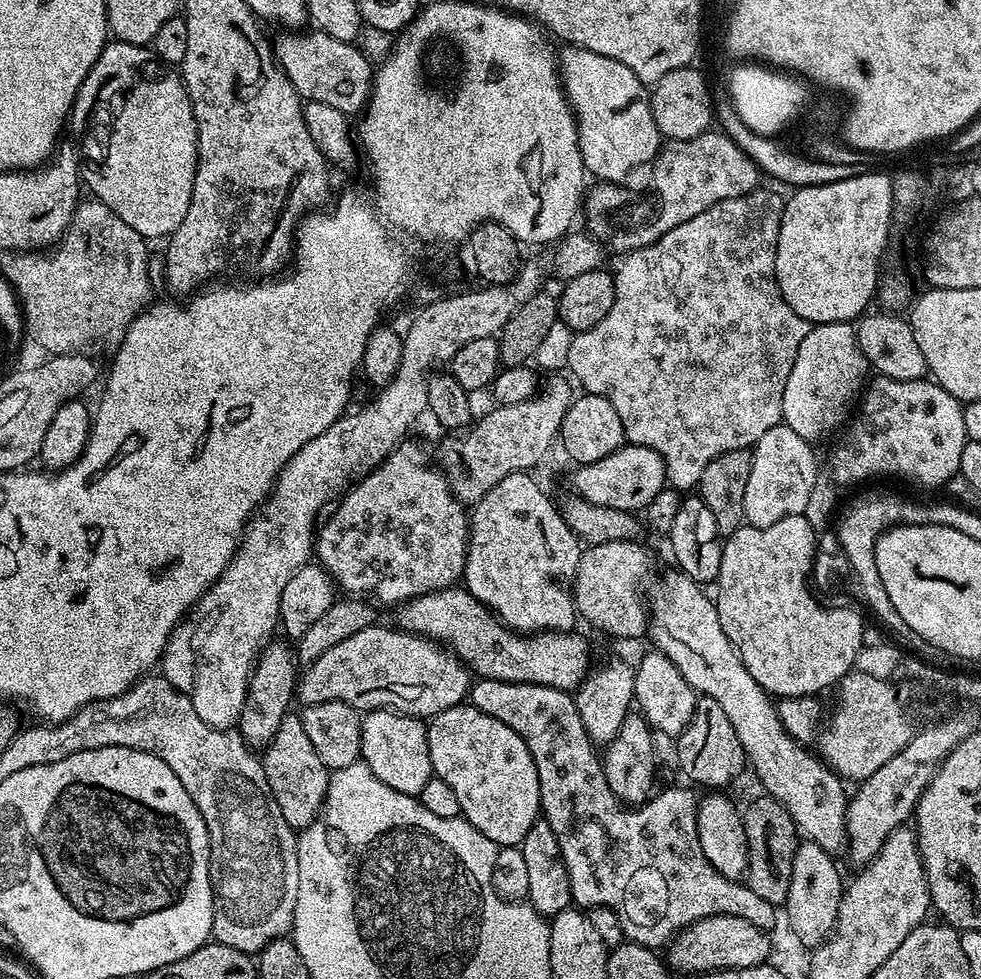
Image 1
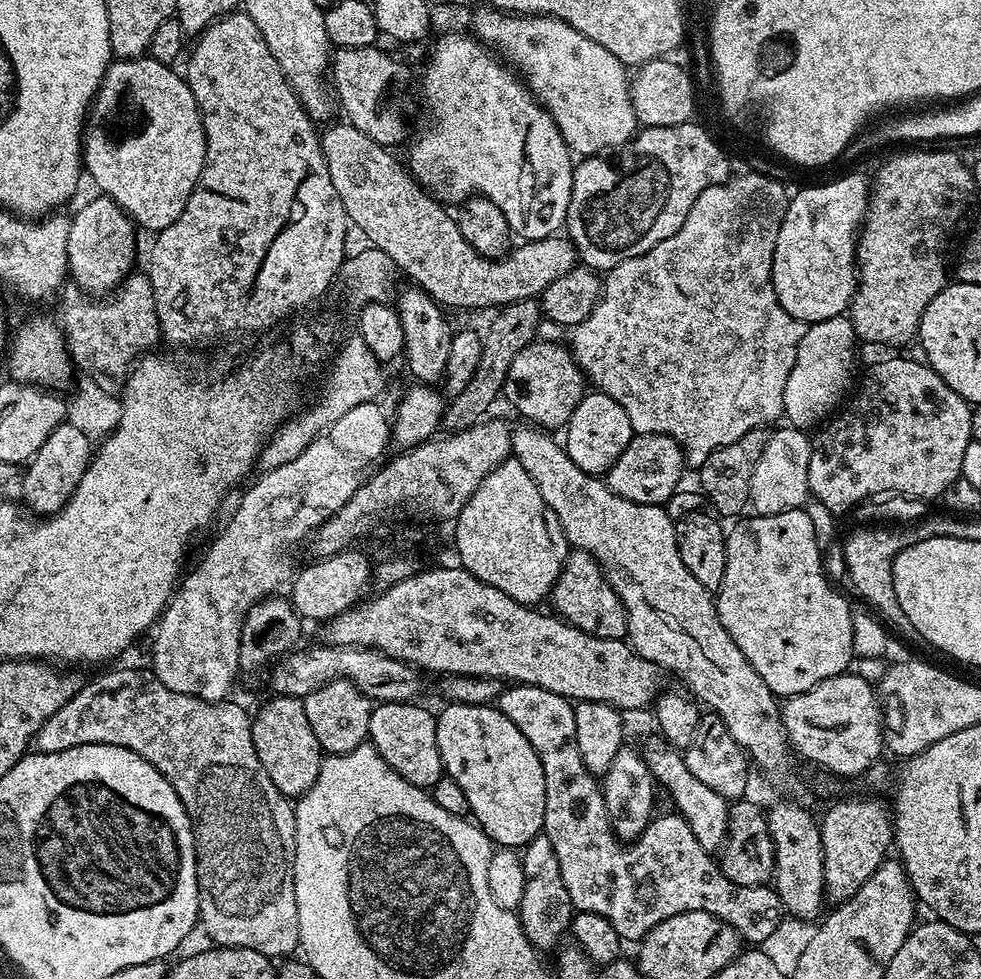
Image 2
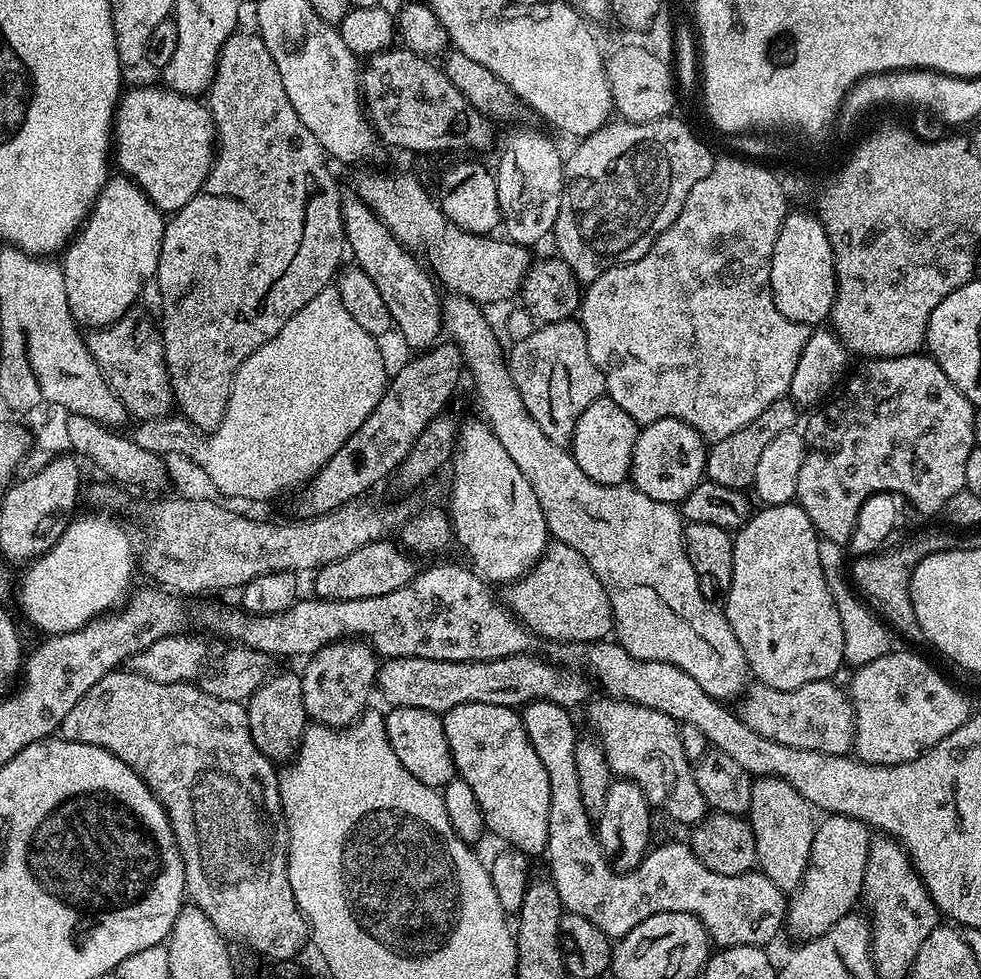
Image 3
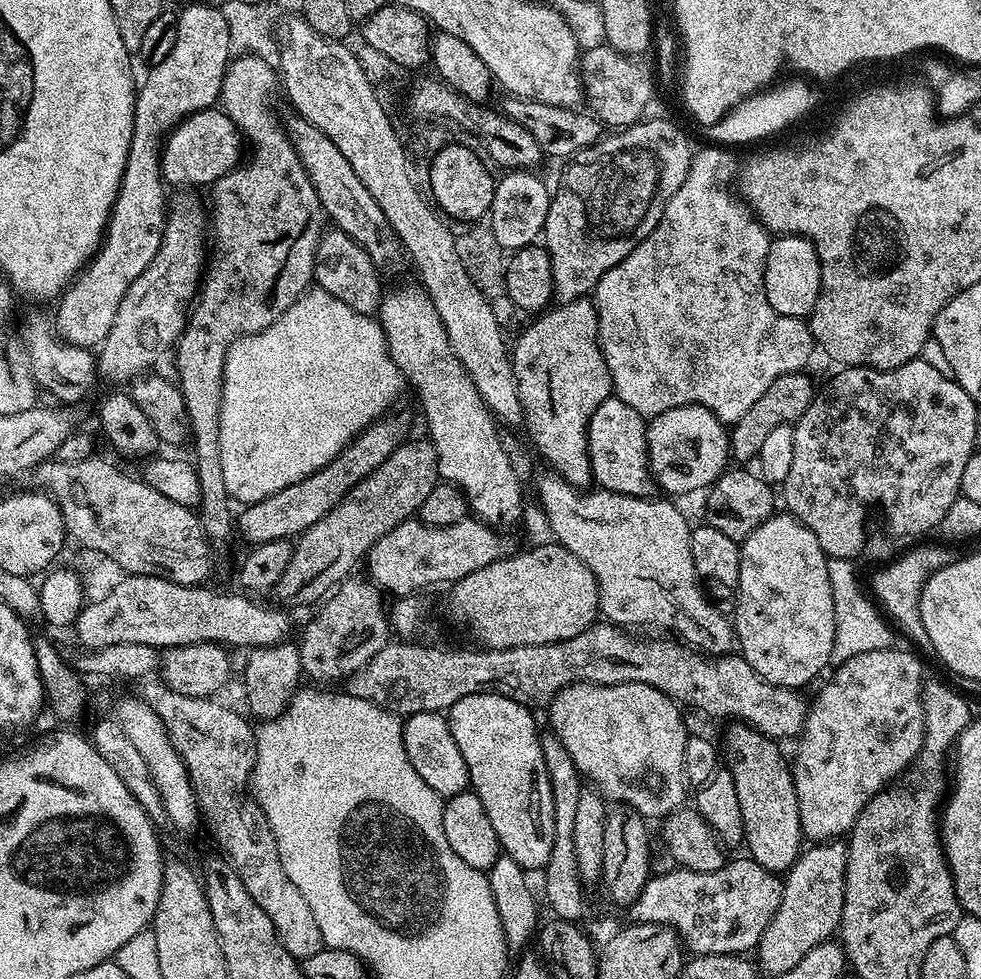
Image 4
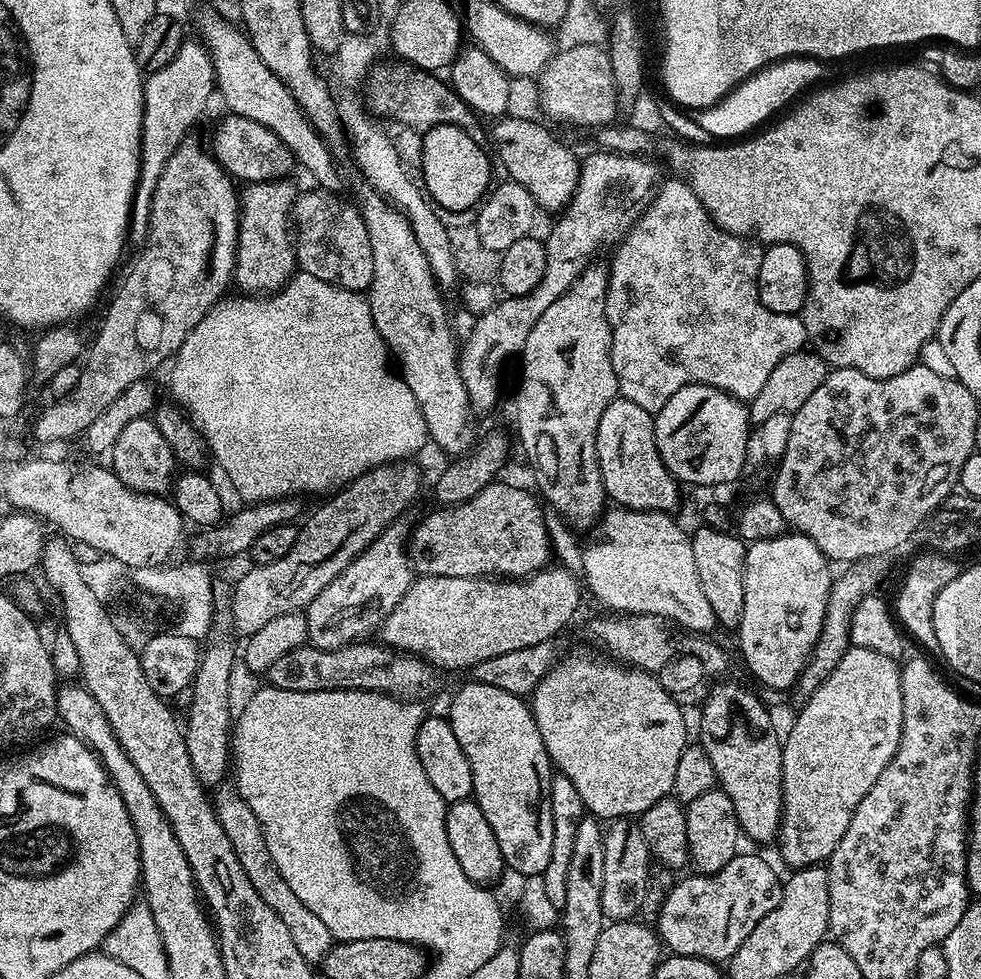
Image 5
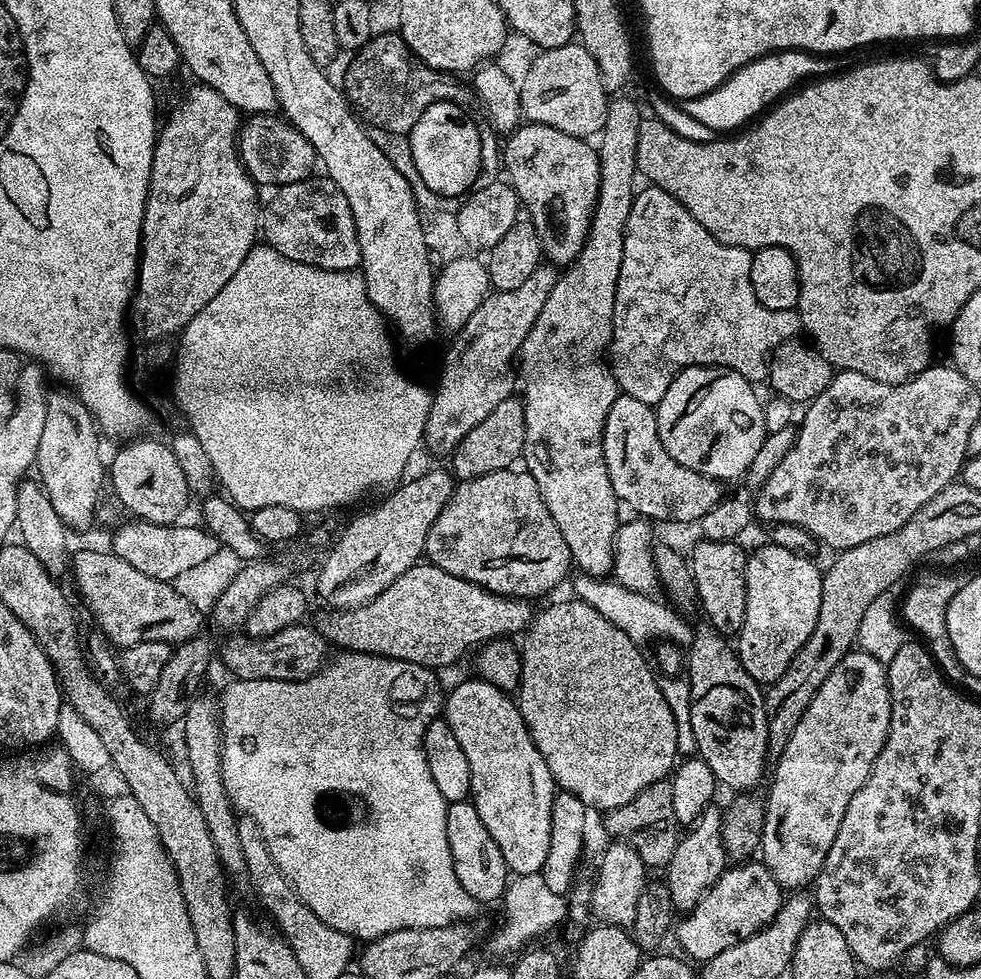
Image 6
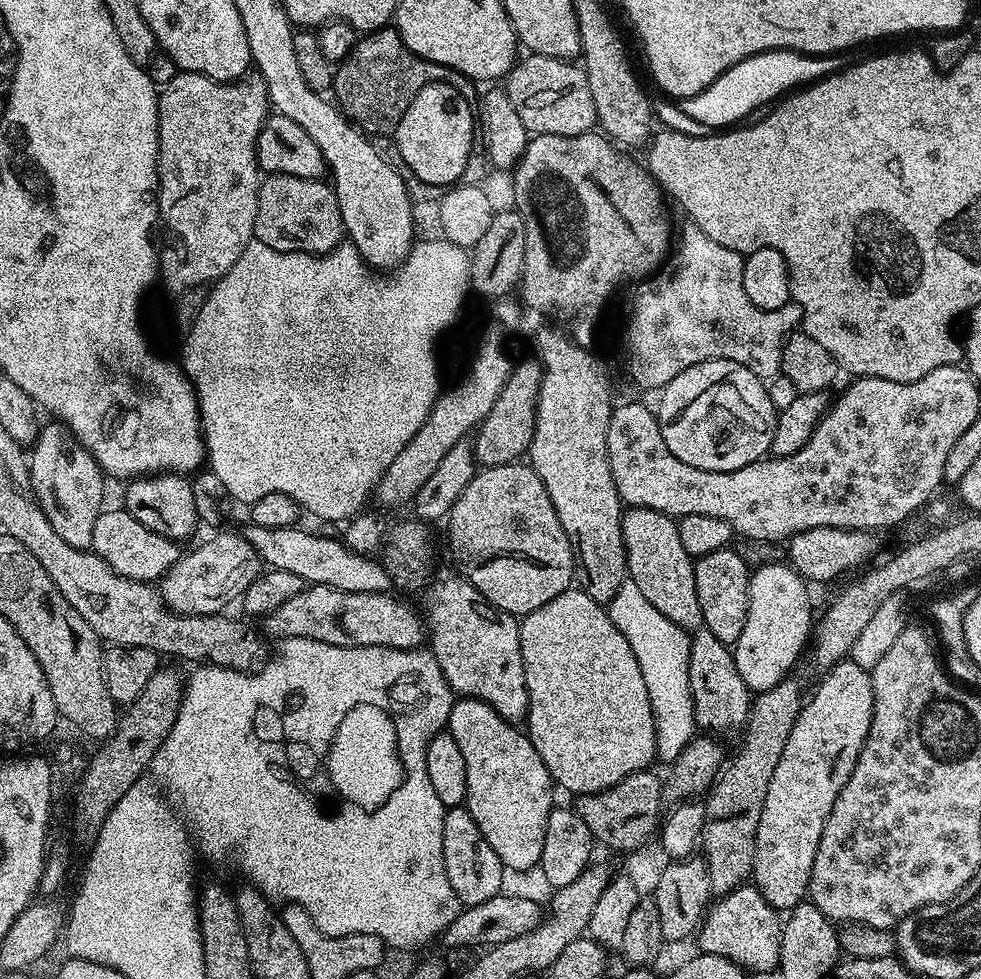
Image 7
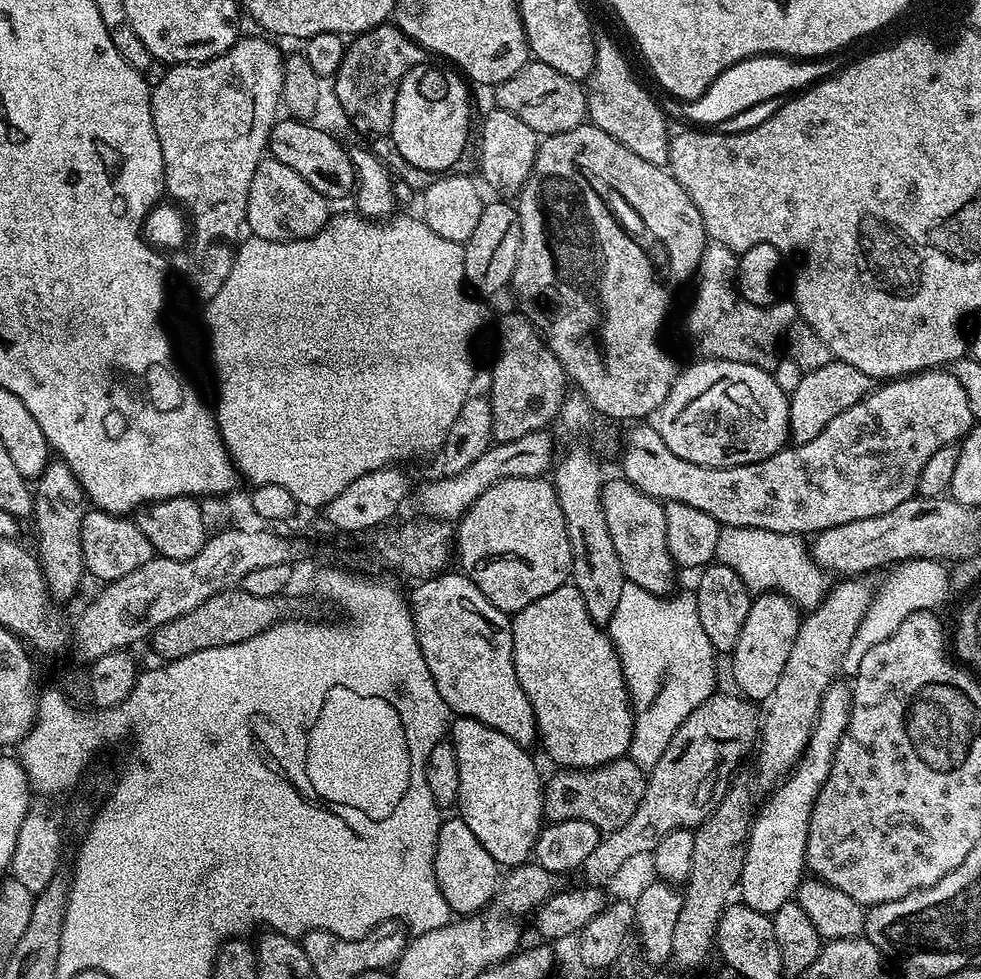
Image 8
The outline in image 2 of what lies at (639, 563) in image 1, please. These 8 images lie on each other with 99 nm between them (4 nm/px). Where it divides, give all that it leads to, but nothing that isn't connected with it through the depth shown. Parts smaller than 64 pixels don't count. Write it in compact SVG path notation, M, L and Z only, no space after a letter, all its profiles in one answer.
M572 550L568 553L568 561L560 571L560 577L552 588L550 604L553 604L555 615L565 619L578 630L588 632L591 636L607 640L624 640L628 635L628 619L626 610L614 594L610 582L604 577L600 563L593 556Z

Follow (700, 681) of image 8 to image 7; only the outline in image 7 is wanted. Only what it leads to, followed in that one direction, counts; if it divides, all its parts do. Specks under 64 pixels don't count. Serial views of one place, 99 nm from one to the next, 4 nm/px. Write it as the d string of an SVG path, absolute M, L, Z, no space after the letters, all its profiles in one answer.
M625 579L624 584L618 586L618 594L614 594L606 607L614 626L618 626L626 642L630 642L630 650L634 650L634 658L646 681L646 694L650 694L650 710L654 714L656 760L676 760L698 732L690 694L689 633L674 626L670 618L658 614L658 610L650 606L646 598L642 598L642 590L638 590L638 586L634 586L630 579Z

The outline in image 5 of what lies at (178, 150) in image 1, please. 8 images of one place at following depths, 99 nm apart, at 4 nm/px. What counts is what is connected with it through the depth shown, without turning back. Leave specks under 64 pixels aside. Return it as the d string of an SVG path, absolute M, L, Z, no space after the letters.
M228 114L225 117L212 136L210 151L233 181L257 184L263 180L282 180L293 175L291 172L292 168L297 167L296 159L286 142L274 134L274 130L266 130L262 122L250 122L250 118L245 116Z

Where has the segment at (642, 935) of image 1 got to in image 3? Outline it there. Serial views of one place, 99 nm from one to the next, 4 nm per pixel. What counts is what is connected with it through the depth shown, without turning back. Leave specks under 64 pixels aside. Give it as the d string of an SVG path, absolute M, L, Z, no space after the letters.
M549 700L525 704L520 712L526 734L542 766L546 766L546 778L550 778L546 872L558 890L558 898L562 898L564 911L590 918L609 938L630 934L638 922L646 922L646 918L659 912L693 912L706 926L713 945L720 948L768 946L780 928L782 932L785 927L786 894L759 870L741 876L723 876L706 870L687 843L653 847L634 870L636 888L628 892L628 912L616 912L616 895L620 892L618 876L609 857L604 855L593 817L588 815L586 806L582 806L582 793L578 790L578 766L574 766L578 733L572 715L569 709Z

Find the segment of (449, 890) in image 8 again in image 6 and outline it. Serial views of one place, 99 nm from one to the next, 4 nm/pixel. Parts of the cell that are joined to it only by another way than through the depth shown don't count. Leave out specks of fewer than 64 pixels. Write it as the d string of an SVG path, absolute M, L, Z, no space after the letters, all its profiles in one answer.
M471 799L449 804L446 838L450 842L450 854L454 858L454 874L458 874L462 890L466 890L466 894L473 896L481 905L488 904L491 900L499 901L510 881L506 858L502 858L502 850L498 850L494 838L490 838L490 830L486 830L482 818L478 818L478 810Z

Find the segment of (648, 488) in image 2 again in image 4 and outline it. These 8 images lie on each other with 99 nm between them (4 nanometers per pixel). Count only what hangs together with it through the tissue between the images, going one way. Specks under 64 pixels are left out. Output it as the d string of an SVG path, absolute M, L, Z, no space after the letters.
M687 404L674 410L666 410L651 417L647 425L648 465L659 491L660 488L664 491L661 493L676 497L683 492L707 489L729 467L729 429L723 420L701 404Z

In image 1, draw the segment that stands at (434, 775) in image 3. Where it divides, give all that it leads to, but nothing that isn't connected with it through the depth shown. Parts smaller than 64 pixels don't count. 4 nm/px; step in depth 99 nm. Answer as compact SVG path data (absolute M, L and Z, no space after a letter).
M375 708L373 712L363 713L360 729L362 730L362 746L360 754L363 763L370 766L371 775L382 778L390 790L398 790L407 796L419 797L422 786L430 782L434 775L430 762L430 742L428 741L428 724L419 716L408 716L405 712L394 712L390 708Z

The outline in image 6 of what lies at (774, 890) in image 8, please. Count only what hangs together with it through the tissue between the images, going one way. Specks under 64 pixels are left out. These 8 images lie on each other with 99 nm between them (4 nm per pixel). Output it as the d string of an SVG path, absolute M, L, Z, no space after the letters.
M847 652L842 662L834 666L830 678L822 682L810 706L806 706L806 714L802 714L798 726L794 726L794 734L790 734L786 750L782 750L775 761L776 773L772 776L772 785L766 795L764 829L758 852L762 863L770 870L781 889L804 890L807 884L809 887L815 881L816 875L822 870L822 862L826 862L826 854L830 854L830 846L834 846L838 826L842 826L842 814L846 814L850 798L858 794L858 786L866 782L889 730L890 690L886 665L869 652Z

